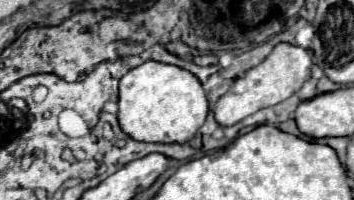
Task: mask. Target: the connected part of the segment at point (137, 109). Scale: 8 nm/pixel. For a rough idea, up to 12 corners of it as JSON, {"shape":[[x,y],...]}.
{"shape":[[144,61],[120,79],[136,141],[186,143],[206,93],[182,67]]}

